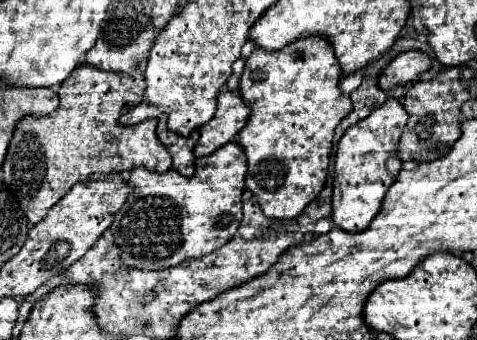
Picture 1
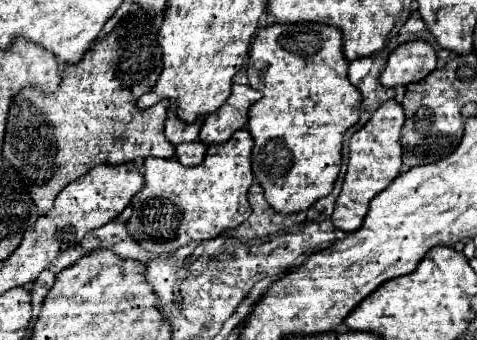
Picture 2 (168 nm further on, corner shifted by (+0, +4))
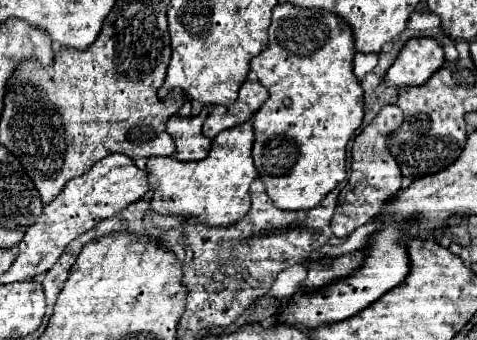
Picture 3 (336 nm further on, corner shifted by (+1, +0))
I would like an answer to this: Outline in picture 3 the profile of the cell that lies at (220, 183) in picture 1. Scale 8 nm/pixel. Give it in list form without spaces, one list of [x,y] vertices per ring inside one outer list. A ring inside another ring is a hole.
[[[247,120],[219,132],[207,158],[199,162],[179,162],[173,156],[147,158],[149,182],[153,186],[153,208],[157,208],[157,212],[185,212],[185,216],[213,226],[239,222],[251,208],[249,186],[257,178],[251,158],[253,140],[253,126]]]

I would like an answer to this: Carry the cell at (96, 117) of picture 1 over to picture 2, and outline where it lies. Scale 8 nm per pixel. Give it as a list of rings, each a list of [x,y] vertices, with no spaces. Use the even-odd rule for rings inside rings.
[[[130,8],[126,12],[126,16],[122,20],[118,20],[112,30],[108,34],[104,34],[96,46],[92,46],[86,56],[82,58],[82,64],[74,64],[74,68],[64,68],[62,72],[62,82],[60,82],[60,88],[58,92],[54,94],[46,94],[42,96],[40,92],[34,92],[32,88],[26,88],[22,92],[18,92],[18,96],[14,96],[12,100],[12,106],[10,106],[10,114],[8,114],[8,126],[6,126],[6,138],[4,138],[4,148],[2,148],[2,156],[6,160],[10,160],[12,168],[18,172],[20,180],[28,186],[28,192],[34,200],[34,204],[42,210],[42,212],[48,212],[52,208],[52,202],[56,198],[56,194],[68,186],[74,178],[80,178],[84,176],[90,168],[98,166],[98,164],[110,164],[110,166],[118,166],[118,164],[124,164],[124,162],[132,162],[136,158],[148,158],[148,156],[158,156],[158,158],[172,158],[174,156],[174,144],[170,144],[166,138],[164,138],[164,120],[166,120],[166,108],[168,104],[166,102],[158,102],[156,106],[148,108],[148,110],[138,110],[136,108],[136,100],[144,94],[144,92],[150,92],[150,88],[156,84],[158,80],[158,72],[162,70],[162,52],[158,48],[158,26],[160,26],[160,18],[150,18],[146,16],[146,12],[142,12],[142,8]]]

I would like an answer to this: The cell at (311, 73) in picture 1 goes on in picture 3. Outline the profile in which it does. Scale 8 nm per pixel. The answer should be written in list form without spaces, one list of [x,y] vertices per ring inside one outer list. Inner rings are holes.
[[[289,2],[273,8],[267,52],[251,60],[251,70],[269,90],[269,100],[255,112],[253,160],[273,204],[281,210],[315,208],[345,178],[345,150],[363,120],[363,88],[353,74],[353,30],[335,12],[297,8]]]

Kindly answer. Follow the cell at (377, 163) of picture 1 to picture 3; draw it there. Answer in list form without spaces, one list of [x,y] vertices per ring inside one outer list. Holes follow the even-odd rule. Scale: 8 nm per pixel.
[[[383,106],[383,110],[373,118],[373,122],[369,126],[365,126],[361,130],[361,134],[355,138],[353,148],[351,148],[351,154],[353,154],[351,176],[339,194],[337,208],[331,218],[331,230],[335,236],[345,238],[359,226],[367,224],[371,218],[375,218],[381,212],[383,204],[393,194],[399,192],[403,176],[401,176],[401,170],[397,168],[397,162],[393,160],[391,152],[387,150],[387,136],[397,126],[401,126],[401,122],[403,122],[403,112],[399,106]]]

